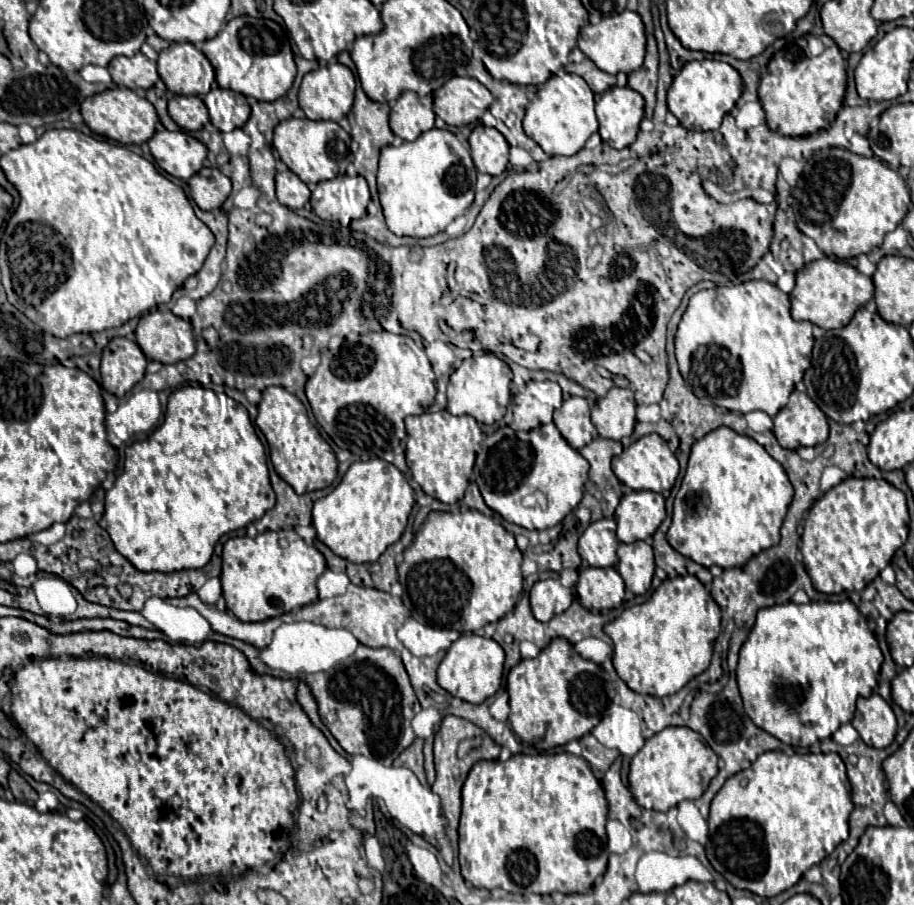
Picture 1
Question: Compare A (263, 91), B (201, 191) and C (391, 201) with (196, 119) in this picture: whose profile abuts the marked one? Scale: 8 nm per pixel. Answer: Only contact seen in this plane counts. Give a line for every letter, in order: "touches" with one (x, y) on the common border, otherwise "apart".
A: apart
B: apart
C: apart

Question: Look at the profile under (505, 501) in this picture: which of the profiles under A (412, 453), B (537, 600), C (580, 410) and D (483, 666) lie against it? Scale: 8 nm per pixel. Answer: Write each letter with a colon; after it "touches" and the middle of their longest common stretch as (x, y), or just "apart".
A: touches (476, 459)
B: apart
C: touches (562, 437)
D: apart

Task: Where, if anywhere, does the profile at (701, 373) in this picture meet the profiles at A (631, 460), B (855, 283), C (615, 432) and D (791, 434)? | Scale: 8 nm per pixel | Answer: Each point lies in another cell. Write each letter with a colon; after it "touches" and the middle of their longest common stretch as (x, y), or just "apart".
A: apart
B: touches (792, 315)
C: apart
D: touches (785, 404)

